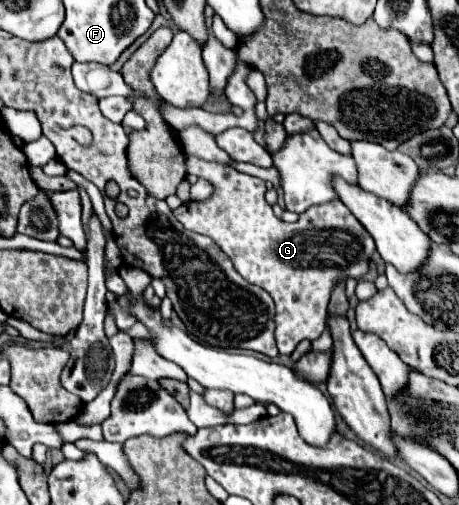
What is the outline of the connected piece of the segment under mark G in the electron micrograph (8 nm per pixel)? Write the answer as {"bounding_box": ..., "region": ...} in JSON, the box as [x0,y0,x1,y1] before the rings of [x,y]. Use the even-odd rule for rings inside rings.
{"bounding_box":[174,156,376,356],"region":[[[186,156],[186,168],[188,168],[188,174],[196,174],[198,178],[208,180],[214,192],[212,192],[212,198],[204,202],[184,202],[180,208],[174,210],[174,216],[188,230],[210,236],[226,252],[226,256],[232,260],[234,268],[242,274],[244,280],[264,288],[274,298],[276,344],[280,354],[290,356],[300,340],[318,338],[326,326],[326,304],[330,300],[330,292],[334,290],[334,286],[340,282],[346,282],[348,278],[360,280],[360,276],[368,272],[370,256],[376,252],[376,246],[368,230],[360,226],[360,220],[356,220],[356,216],[340,200],[308,208],[294,224],[284,222],[274,216],[272,206],[266,202],[264,198],[266,190],[260,178],[250,178],[234,168],[228,168],[216,162],[204,162],[192,156]]]}

